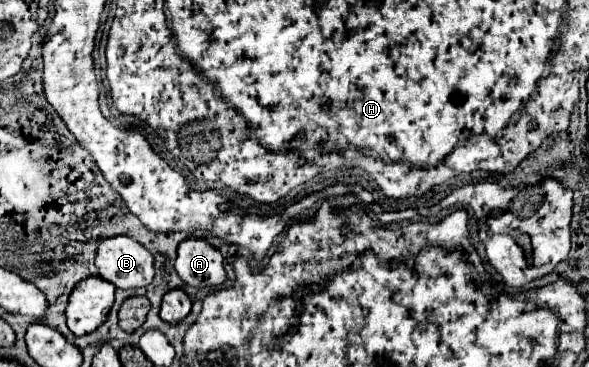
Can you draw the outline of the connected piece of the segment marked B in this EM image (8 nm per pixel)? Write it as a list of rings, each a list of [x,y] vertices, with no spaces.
[[[110,237],[96,251],[98,275],[118,289],[146,287],[154,279],[154,257],[130,237]]]

